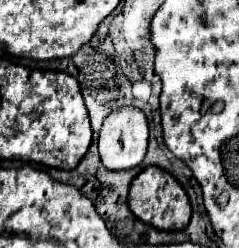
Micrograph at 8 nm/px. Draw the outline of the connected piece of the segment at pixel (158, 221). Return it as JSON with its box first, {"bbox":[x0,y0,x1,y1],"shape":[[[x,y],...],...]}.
{"bbox":[129,166,191,232],"shape":[[[155,166],[145,168],[139,176],[133,178],[131,190],[129,190],[129,208],[141,222],[161,232],[181,232],[185,230],[191,218],[191,204],[181,184],[169,172]]]}

